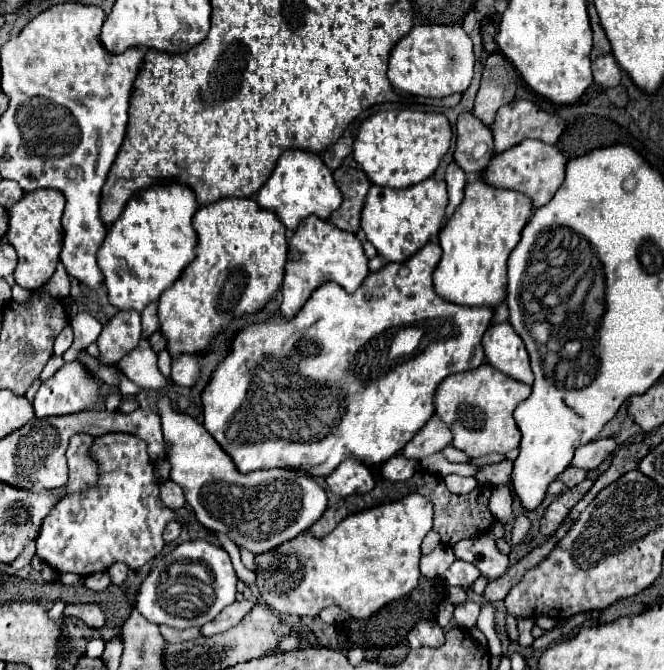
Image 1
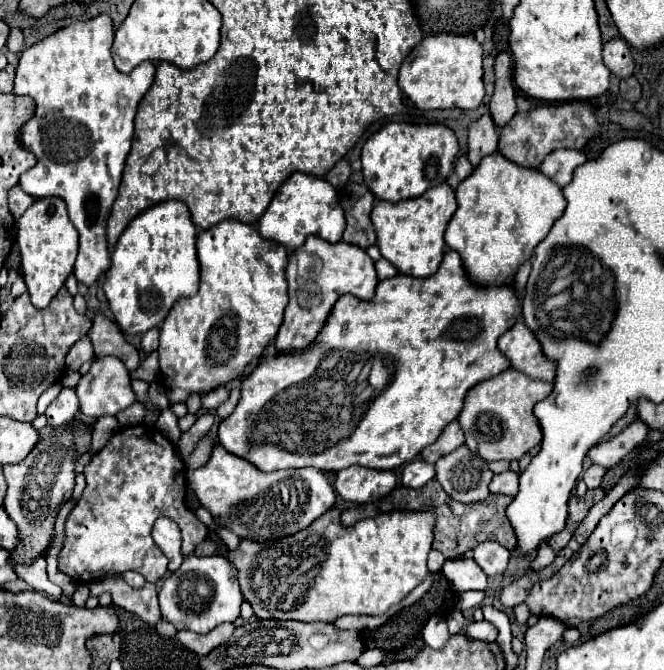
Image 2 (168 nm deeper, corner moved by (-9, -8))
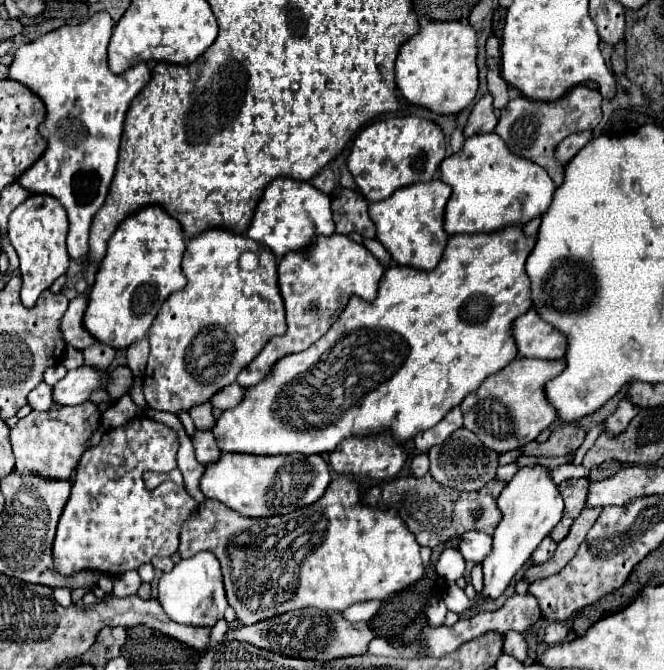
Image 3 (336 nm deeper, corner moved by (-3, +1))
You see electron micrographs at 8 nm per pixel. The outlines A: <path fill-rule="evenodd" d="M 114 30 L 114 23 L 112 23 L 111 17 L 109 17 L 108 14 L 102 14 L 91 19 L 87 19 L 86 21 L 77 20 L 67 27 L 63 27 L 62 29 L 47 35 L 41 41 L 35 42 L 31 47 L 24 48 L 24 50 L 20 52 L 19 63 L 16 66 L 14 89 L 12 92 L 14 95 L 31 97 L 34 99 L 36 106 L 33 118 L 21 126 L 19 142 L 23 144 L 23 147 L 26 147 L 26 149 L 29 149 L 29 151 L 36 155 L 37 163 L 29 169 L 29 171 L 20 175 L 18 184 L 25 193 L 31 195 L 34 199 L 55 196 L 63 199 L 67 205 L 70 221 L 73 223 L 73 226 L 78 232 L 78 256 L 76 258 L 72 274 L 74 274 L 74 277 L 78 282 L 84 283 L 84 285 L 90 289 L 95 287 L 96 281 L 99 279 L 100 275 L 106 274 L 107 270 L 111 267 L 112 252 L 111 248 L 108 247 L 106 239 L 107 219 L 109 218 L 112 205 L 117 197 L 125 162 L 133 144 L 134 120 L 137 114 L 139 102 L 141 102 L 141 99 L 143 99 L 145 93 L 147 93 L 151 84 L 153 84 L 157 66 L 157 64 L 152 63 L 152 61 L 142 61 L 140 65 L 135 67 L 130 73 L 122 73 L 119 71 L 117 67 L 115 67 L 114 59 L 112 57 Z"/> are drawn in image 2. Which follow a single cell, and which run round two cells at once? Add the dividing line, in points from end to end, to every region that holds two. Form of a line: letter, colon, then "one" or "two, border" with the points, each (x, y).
A: one

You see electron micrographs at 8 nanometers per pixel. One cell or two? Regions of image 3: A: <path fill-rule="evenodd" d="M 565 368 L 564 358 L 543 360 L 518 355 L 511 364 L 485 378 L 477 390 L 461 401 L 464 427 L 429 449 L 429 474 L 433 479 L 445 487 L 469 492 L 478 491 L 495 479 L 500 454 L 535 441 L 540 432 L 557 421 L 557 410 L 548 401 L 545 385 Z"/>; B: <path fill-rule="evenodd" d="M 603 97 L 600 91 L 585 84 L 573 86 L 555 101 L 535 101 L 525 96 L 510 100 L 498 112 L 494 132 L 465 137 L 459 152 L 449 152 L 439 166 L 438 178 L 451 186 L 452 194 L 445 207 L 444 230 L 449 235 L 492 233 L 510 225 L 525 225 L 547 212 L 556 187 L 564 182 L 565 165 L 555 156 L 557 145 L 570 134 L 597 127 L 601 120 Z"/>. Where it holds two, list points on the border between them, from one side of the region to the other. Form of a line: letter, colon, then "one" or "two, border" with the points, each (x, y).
A: two, border (463, 427), (469, 429), (485, 445), (499, 455)
B: two, border (494, 130), (511, 151), (540, 165), (548, 173), (555, 187)

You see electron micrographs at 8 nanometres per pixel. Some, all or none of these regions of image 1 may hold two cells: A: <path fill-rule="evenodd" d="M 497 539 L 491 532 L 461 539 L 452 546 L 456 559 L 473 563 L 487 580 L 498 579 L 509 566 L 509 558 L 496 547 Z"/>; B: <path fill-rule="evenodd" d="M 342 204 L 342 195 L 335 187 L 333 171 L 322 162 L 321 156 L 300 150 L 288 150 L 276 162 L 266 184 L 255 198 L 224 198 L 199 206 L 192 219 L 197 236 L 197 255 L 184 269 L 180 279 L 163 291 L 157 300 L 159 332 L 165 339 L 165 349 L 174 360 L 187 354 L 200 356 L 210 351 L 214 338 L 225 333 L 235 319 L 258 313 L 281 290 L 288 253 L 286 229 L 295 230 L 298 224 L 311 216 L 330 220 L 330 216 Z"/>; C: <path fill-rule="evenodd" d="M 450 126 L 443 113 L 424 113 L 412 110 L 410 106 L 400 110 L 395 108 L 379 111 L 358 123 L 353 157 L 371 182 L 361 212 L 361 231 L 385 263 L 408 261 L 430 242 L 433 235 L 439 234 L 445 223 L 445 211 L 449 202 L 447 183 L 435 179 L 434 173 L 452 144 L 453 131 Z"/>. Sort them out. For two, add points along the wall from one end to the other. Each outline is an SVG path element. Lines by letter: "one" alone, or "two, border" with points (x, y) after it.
A: one
B: two, border (255, 198), (254, 200), (259, 206), (265, 210), (270, 210), (286, 228)
C: two, border (433, 176), (424, 178), (411, 186), (401, 189), (371, 184)

